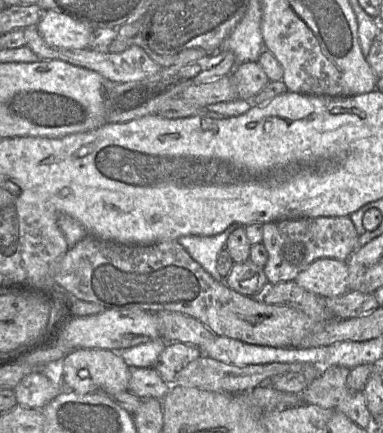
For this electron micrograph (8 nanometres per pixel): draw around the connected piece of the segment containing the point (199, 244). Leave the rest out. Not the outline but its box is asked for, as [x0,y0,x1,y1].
[178,223,240,282]

